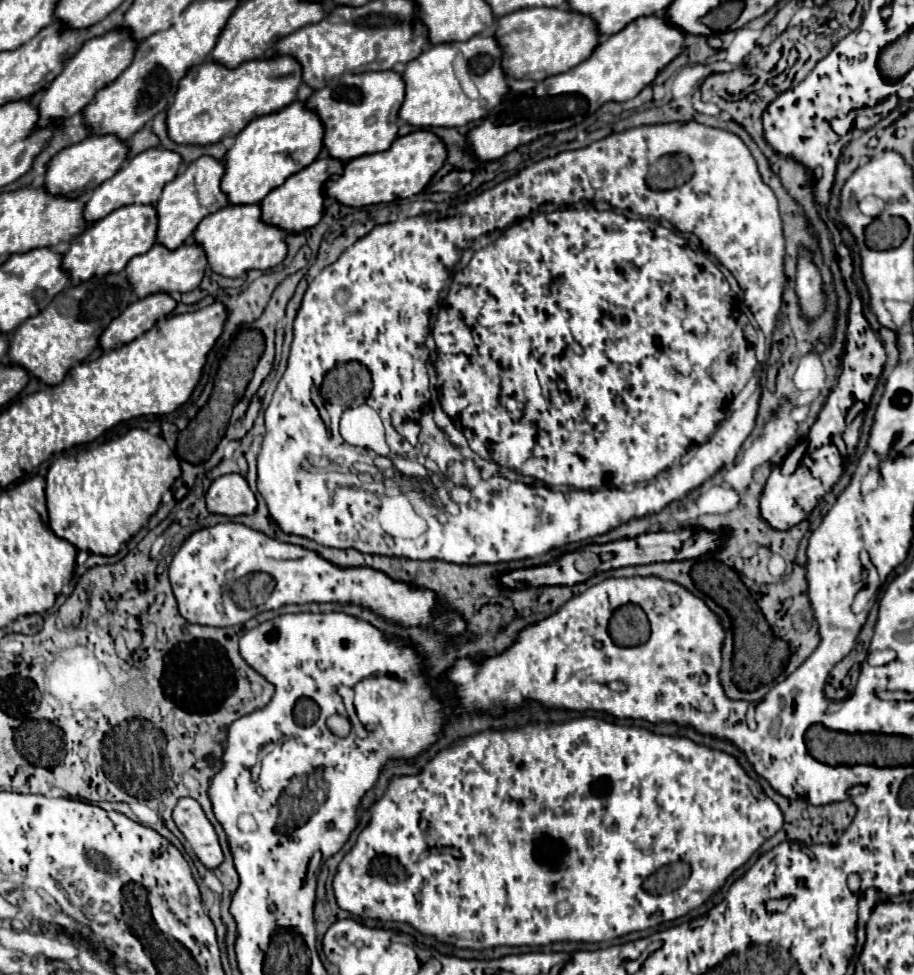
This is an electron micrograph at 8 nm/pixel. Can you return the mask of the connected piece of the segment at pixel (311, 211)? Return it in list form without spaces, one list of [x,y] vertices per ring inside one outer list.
[[[324,156],[324,158],[318,158],[316,162],[312,162],[310,166],[306,166],[304,170],[300,170],[298,174],[290,176],[282,186],[274,188],[262,202],[260,202],[260,208],[262,208],[262,220],[266,224],[272,224],[272,226],[278,226],[282,230],[292,230],[292,232],[302,232],[306,228],[312,228],[316,226],[322,216],[324,216],[324,200],[326,200],[326,194],[324,194],[324,184],[326,180],[330,178],[330,162],[336,162],[336,158],[330,158],[330,156]]]

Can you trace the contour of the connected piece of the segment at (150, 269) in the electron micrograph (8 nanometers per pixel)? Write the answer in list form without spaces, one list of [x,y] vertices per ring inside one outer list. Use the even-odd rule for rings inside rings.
[[[188,242],[176,250],[168,250],[162,244],[154,244],[146,254],[134,256],[128,262],[126,270],[128,270],[128,280],[134,286],[134,292],[140,298],[144,298],[144,296],[154,294],[154,292],[184,294],[184,292],[194,290],[202,282],[206,266],[208,266],[208,258],[204,254],[204,248],[198,242]]]

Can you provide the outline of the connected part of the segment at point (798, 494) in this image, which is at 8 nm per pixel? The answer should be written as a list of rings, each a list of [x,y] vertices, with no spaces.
[[[838,450],[836,458],[830,456],[830,464],[828,468],[814,468],[810,466],[810,460],[804,464],[798,464],[798,468],[790,474],[790,476],[782,476],[780,470],[776,468],[770,474],[770,480],[766,482],[762,496],[760,496],[760,516],[776,530],[788,530],[796,524],[800,524],[810,512],[812,508],[818,504],[818,500],[832,490],[832,486],[836,484],[836,480],[840,478],[840,474],[844,472],[844,458]]]

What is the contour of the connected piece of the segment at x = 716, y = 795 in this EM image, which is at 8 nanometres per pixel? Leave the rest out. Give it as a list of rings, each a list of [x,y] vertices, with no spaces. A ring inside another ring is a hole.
[[[578,718],[564,722],[560,726],[536,724],[522,730],[510,732],[482,732],[474,738],[458,742],[454,748],[444,750],[426,764],[426,768],[416,776],[392,778],[386,794],[372,806],[372,822],[366,826],[356,846],[342,858],[336,878],[332,882],[338,906],[360,918],[372,920],[396,920],[408,922],[422,934],[432,934],[442,942],[460,948],[486,948],[486,946],[544,946],[550,942],[602,942],[612,940],[636,930],[646,930],[658,926],[660,922],[676,920],[690,910],[704,904],[726,880],[740,868],[764,840],[774,836],[784,824],[780,808],[762,792],[760,784],[748,778],[740,764],[722,752],[698,746],[688,738],[658,736],[644,728],[608,724],[596,718]],[[422,820],[428,824],[426,834],[422,834]],[[686,862],[690,866],[690,876],[682,876],[674,890],[666,890],[666,880],[658,876],[662,866]],[[560,900],[572,904],[572,914],[568,918],[556,918],[554,906]]]

